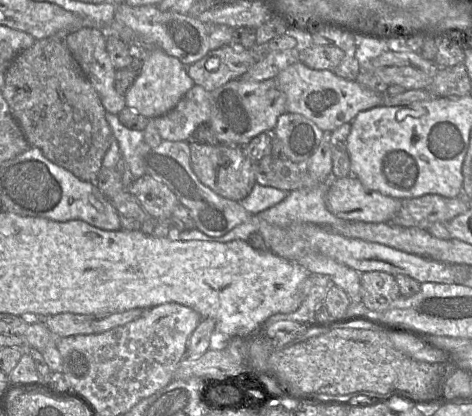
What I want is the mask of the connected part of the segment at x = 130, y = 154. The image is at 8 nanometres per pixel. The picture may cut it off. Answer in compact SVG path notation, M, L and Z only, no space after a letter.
M106 111L106 119L110 125L113 136L116 139L121 156L127 163L134 179L140 178L145 174L140 159L140 145L143 140L143 132L131 130L121 124L118 114Z

